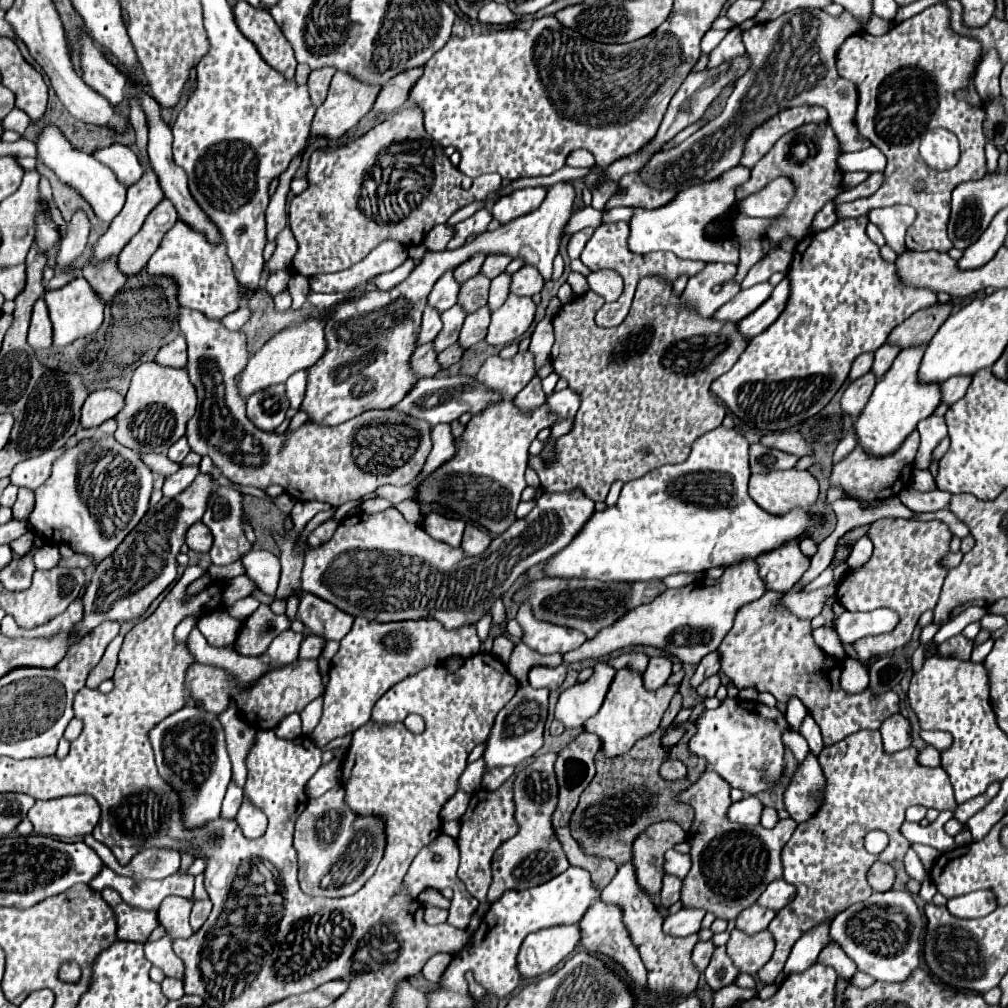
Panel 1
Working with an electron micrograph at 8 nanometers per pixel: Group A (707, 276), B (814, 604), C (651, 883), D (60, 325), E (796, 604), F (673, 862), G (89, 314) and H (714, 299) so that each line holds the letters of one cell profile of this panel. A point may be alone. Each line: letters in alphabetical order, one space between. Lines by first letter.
A H
B E
C
D G
F

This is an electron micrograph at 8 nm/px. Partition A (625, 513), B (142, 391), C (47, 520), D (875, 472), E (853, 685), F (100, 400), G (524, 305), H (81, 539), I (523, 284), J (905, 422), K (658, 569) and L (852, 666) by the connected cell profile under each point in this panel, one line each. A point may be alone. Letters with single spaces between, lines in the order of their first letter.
A K
B
C H
D
E L
F
G
I
J

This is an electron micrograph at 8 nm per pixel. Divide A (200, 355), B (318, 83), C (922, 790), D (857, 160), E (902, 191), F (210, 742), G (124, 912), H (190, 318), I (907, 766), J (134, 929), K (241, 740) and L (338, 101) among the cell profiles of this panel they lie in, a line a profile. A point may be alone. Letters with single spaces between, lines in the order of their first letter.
A H
B
C I
D
E
F
G J
K
L

